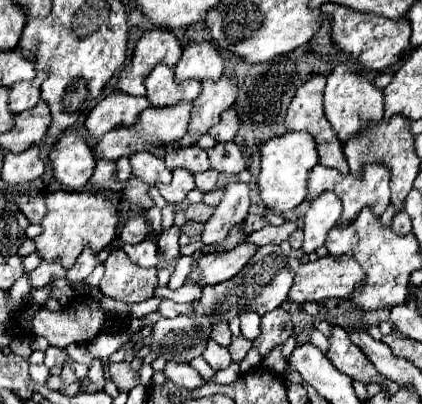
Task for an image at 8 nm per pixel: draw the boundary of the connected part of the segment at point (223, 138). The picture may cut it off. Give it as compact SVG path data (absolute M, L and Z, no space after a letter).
M232 106L232 108L228 108L228 110L222 114L220 122L218 122L216 126L212 126L212 130L208 130L208 132L210 132L218 142L228 142L228 140L232 140L232 138L236 136L238 128L240 128L240 118L238 118L238 112L236 112L234 106Z

